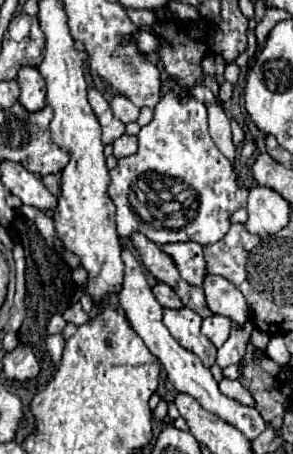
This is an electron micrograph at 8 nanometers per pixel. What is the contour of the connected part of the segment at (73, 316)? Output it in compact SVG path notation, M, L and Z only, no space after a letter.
M73 303L73 305L63 313L63 317L65 317L65 321L69 321L69 323L73 323L73 325L77 325L77 327L89 321L89 315L81 309L79 303Z

